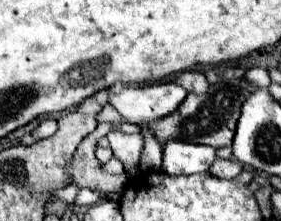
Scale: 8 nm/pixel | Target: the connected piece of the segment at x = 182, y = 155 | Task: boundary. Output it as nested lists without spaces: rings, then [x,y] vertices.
[[[171,139],[163,145],[163,173],[167,175],[205,173],[213,161],[215,149],[209,145],[193,145]]]

